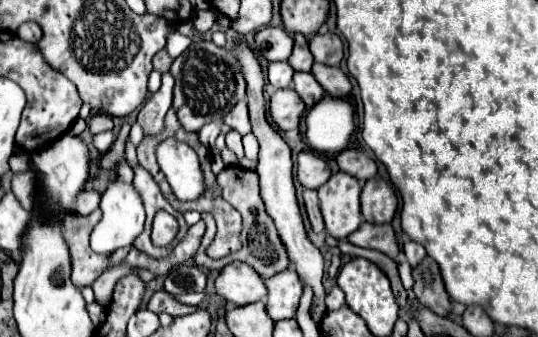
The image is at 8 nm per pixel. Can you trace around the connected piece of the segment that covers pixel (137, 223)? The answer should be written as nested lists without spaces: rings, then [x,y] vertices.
[[[112,177],[106,185],[106,191],[102,193],[100,201],[102,217],[96,223],[92,235],[90,235],[90,245],[96,253],[114,253],[120,247],[130,247],[134,239],[142,233],[144,227],[144,205],[140,199],[140,193],[136,193],[132,183],[122,183],[118,177]]]

